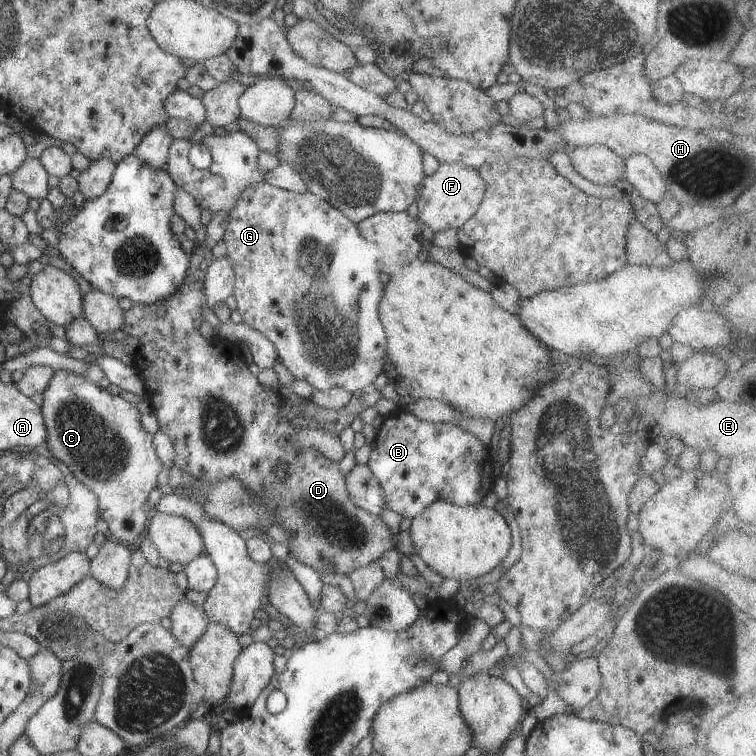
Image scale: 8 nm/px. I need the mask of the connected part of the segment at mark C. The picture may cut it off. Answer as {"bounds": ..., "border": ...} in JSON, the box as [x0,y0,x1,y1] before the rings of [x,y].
{"bounds":[40,369,163,546],"border":[[[56,369],[42,392],[40,411],[46,426],[46,448],[53,458],[65,464],[75,480],[95,494],[99,516],[107,523],[109,532],[125,546],[135,546],[146,530],[150,515],[143,511],[143,503],[155,488],[157,475],[163,467],[156,457],[152,435],[145,432],[139,423],[140,413],[135,405],[119,395],[111,395],[81,375]]]}

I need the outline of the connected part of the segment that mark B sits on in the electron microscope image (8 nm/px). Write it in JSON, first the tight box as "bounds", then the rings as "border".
{"bounds":[366,409,495,520],"border":[[[396,409],[383,416],[380,425],[375,430],[366,465],[379,481],[381,490],[384,492],[384,506],[387,510],[396,512],[401,518],[411,520],[421,514],[425,507],[435,499],[441,499],[457,506],[481,504],[481,498],[491,490],[495,480],[492,470],[493,461],[490,448],[459,425],[419,420],[407,410]]]}

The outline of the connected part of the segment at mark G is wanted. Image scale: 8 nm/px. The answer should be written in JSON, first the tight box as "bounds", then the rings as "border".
{"bounds":[223,183,386,393],"border":[[[257,183],[243,187],[236,196],[234,205],[228,212],[229,220],[223,240],[226,244],[226,256],[232,264],[235,282],[232,294],[236,300],[236,309],[242,322],[257,330],[272,342],[280,362],[289,370],[295,379],[304,380],[314,390],[327,390],[339,386],[349,393],[371,384],[382,372],[383,355],[386,347],[386,336],[379,320],[378,304],[382,295],[383,285],[379,281],[380,274],[373,266],[373,258],[377,248],[371,246],[357,230],[356,223],[351,222],[336,208],[311,193],[294,193],[285,189],[272,187],[270,184]]]}

